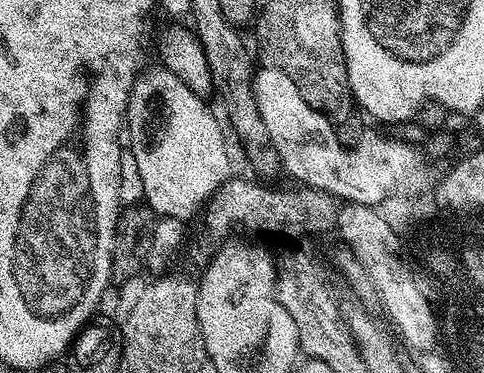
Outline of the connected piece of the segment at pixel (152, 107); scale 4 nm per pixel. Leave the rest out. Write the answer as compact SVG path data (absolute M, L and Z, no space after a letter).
M162 65L144 70L133 83L125 131L143 181L144 200L158 216L189 220L198 206L198 209L204 206L209 197L232 178L223 131L205 102Z

